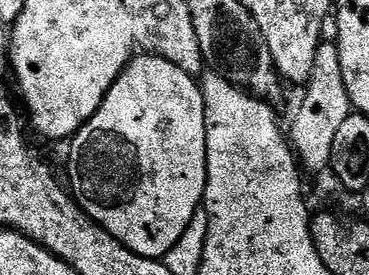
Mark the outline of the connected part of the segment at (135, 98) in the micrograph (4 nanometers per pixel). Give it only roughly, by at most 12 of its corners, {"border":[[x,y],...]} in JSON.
{"border":[[133,56],[71,138],[77,205],[164,259],[208,182],[204,93]]}

